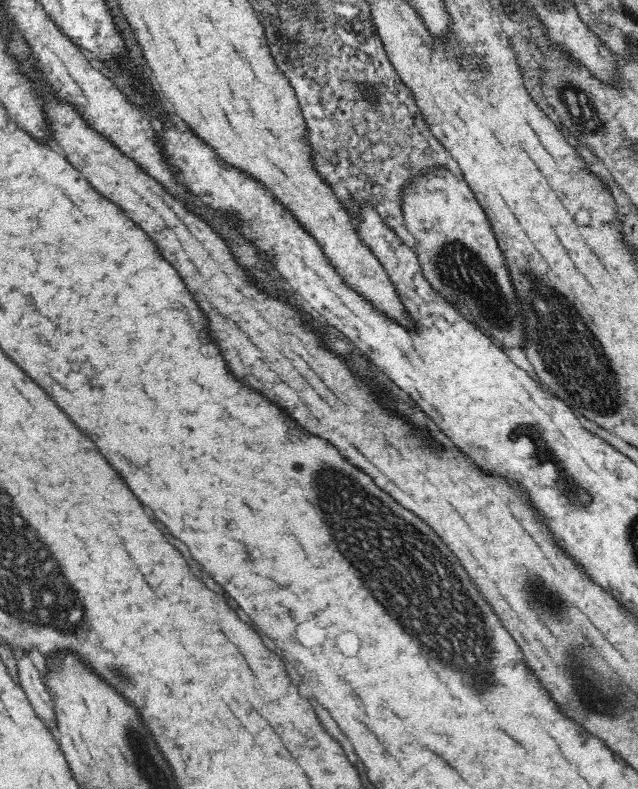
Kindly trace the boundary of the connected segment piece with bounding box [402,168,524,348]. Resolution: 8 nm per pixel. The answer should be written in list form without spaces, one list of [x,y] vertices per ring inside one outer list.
[[[438,168],[430,170],[426,176],[414,178],[402,190],[402,212],[406,228],[416,238],[412,250],[436,293],[442,294],[456,310],[470,310],[470,322],[490,336],[498,348],[522,348],[524,316],[520,314],[522,308],[512,288],[506,258],[498,248],[482,206],[462,174],[456,176],[448,168]]]

